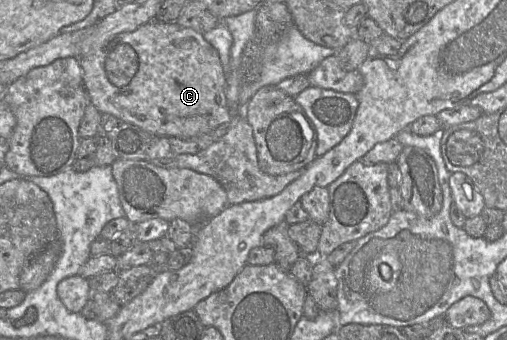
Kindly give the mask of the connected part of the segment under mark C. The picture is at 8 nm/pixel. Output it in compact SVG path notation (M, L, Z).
M158 20L150 21L134 31L123 32L108 41L99 51L81 57L83 84L87 91L89 102L101 113L109 113L123 122L131 123L156 136L190 138L208 133L219 125L231 122L233 114L230 111L226 99L226 79L223 66L217 50L208 43L202 34L191 29L180 26L177 22L164 23Z

